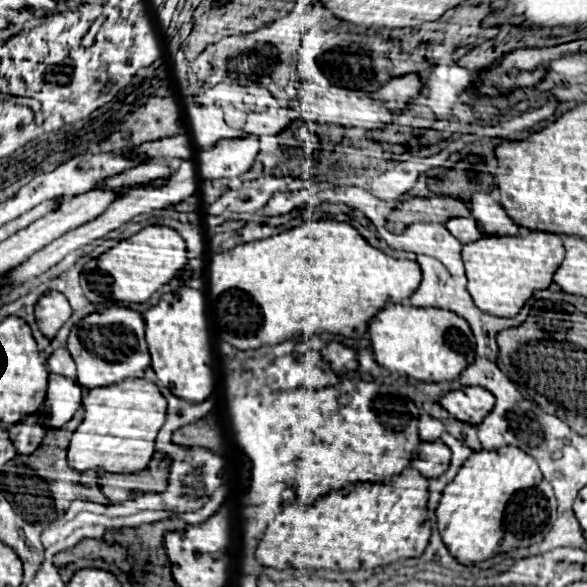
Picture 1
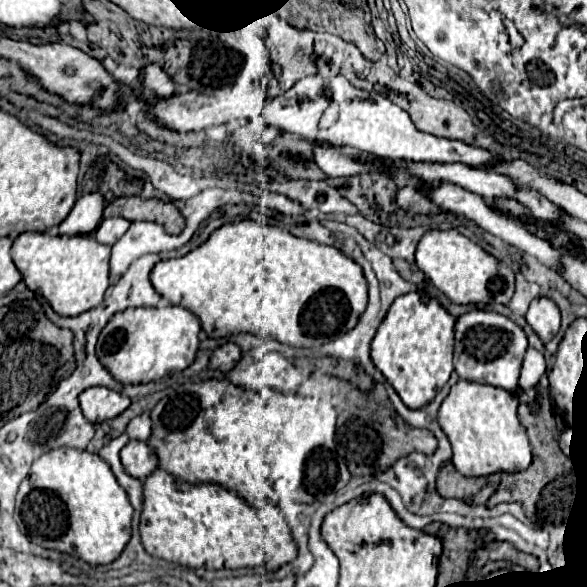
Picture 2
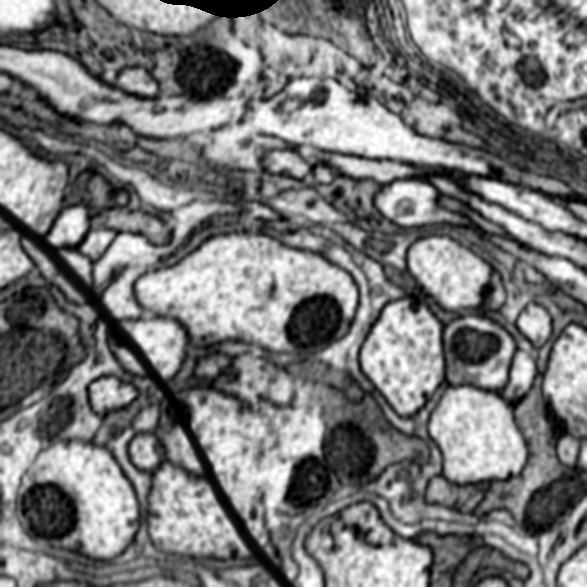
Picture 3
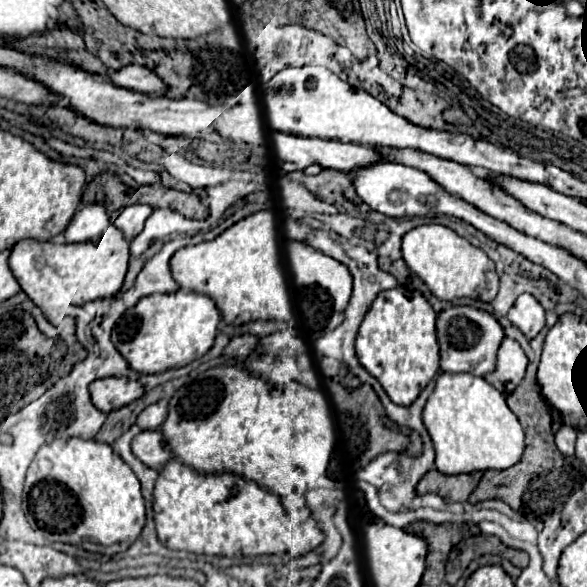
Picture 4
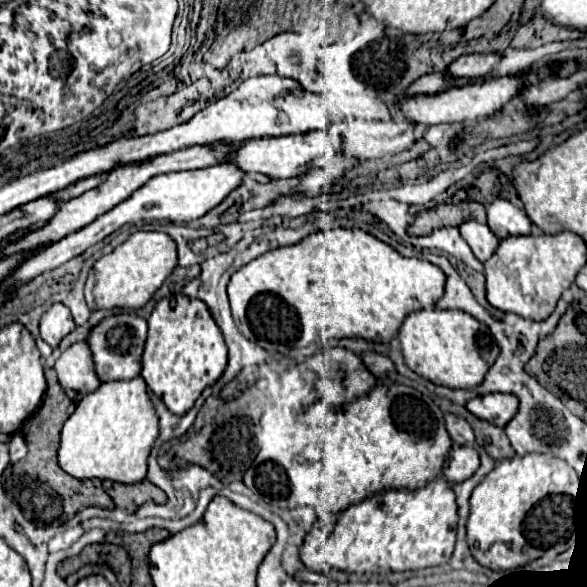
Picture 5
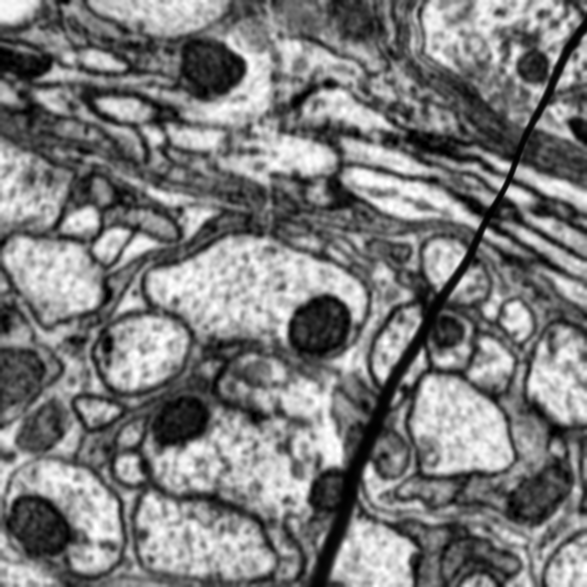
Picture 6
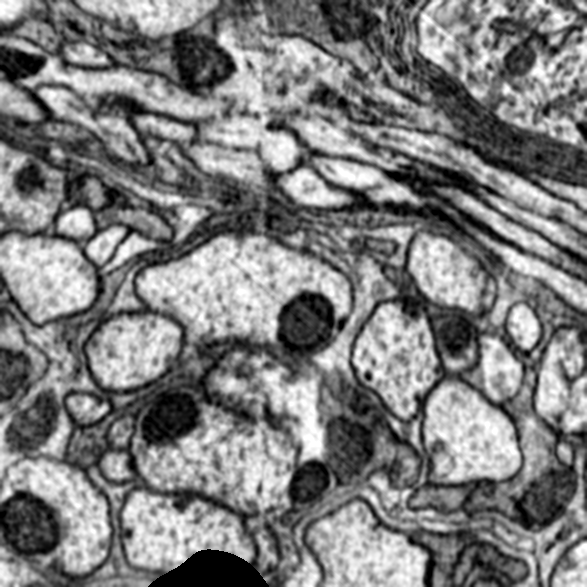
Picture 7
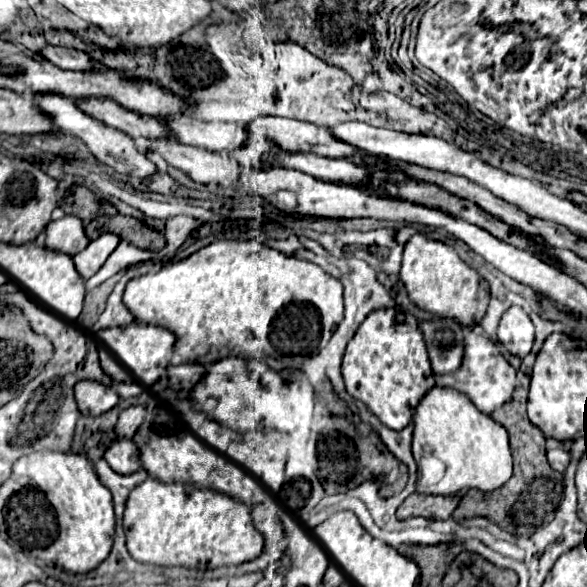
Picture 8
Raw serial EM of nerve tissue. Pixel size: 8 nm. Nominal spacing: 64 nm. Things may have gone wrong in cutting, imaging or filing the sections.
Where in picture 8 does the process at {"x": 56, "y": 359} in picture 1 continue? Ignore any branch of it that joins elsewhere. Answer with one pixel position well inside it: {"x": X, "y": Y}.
{"x": 485, "y": 376}

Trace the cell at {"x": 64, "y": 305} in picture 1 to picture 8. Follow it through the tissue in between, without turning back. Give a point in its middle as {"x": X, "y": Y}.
{"x": 516, "y": 332}

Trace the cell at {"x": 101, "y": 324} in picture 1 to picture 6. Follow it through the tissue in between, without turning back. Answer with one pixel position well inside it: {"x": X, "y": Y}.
{"x": 450, "y": 333}

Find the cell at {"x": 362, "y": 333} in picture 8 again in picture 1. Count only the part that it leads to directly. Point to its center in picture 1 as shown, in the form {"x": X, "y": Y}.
{"x": 190, "y": 339}

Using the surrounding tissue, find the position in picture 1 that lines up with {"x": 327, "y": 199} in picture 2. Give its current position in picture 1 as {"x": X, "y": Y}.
{"x": 243, "y": 201}

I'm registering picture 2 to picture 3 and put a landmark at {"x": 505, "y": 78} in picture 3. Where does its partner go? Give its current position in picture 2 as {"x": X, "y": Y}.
{"x": 508, "y": 76}

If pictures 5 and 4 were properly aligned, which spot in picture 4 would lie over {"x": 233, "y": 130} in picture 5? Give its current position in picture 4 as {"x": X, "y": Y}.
{"x": 341, "y": 124}

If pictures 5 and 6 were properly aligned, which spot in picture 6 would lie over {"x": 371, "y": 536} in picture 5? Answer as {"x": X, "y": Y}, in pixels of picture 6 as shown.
{"x": 230, "y": 543}

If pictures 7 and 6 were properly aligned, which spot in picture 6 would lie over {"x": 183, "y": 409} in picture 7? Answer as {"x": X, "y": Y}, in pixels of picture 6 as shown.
{"x": 191, "y": 413}

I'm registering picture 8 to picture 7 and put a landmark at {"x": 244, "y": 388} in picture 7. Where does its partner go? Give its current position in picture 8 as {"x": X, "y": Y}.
{"x": 237, "y": 395}

